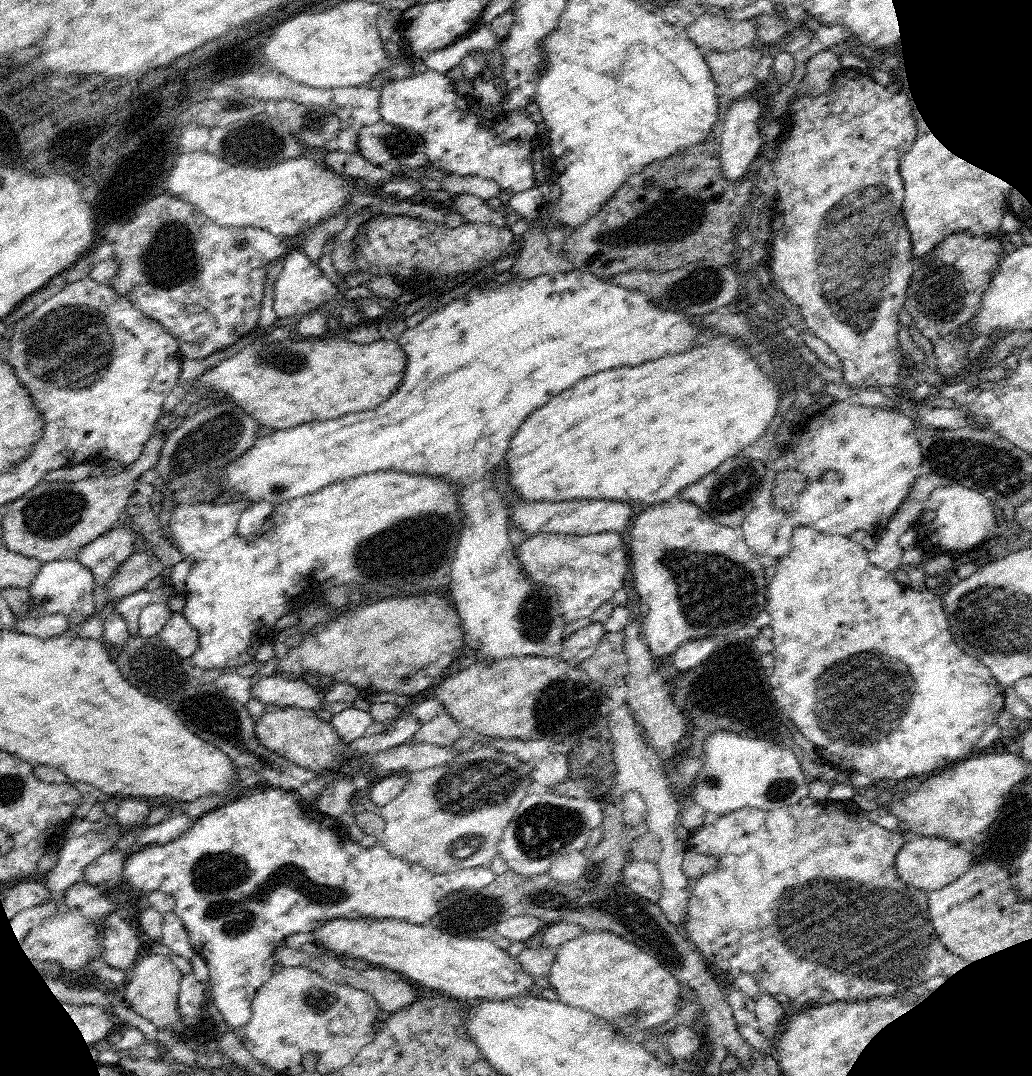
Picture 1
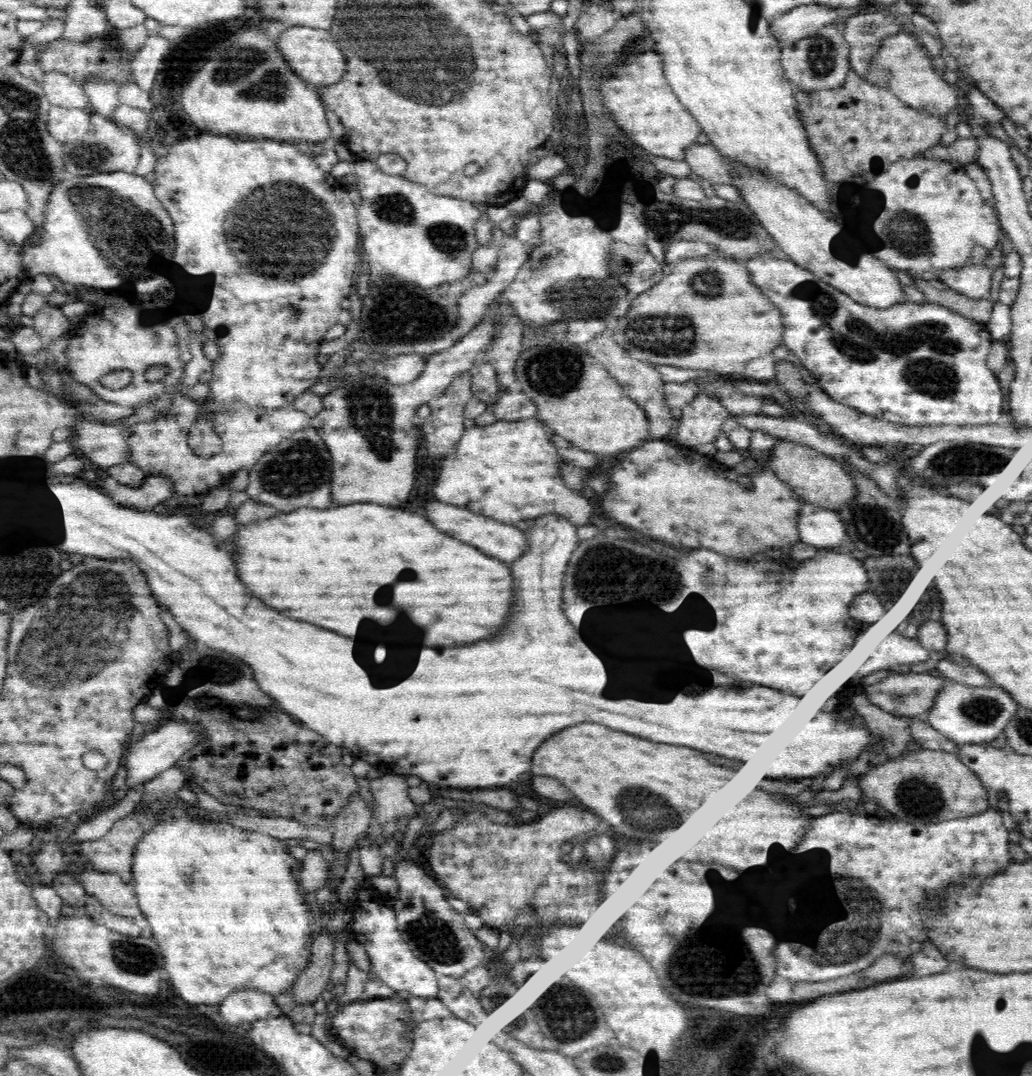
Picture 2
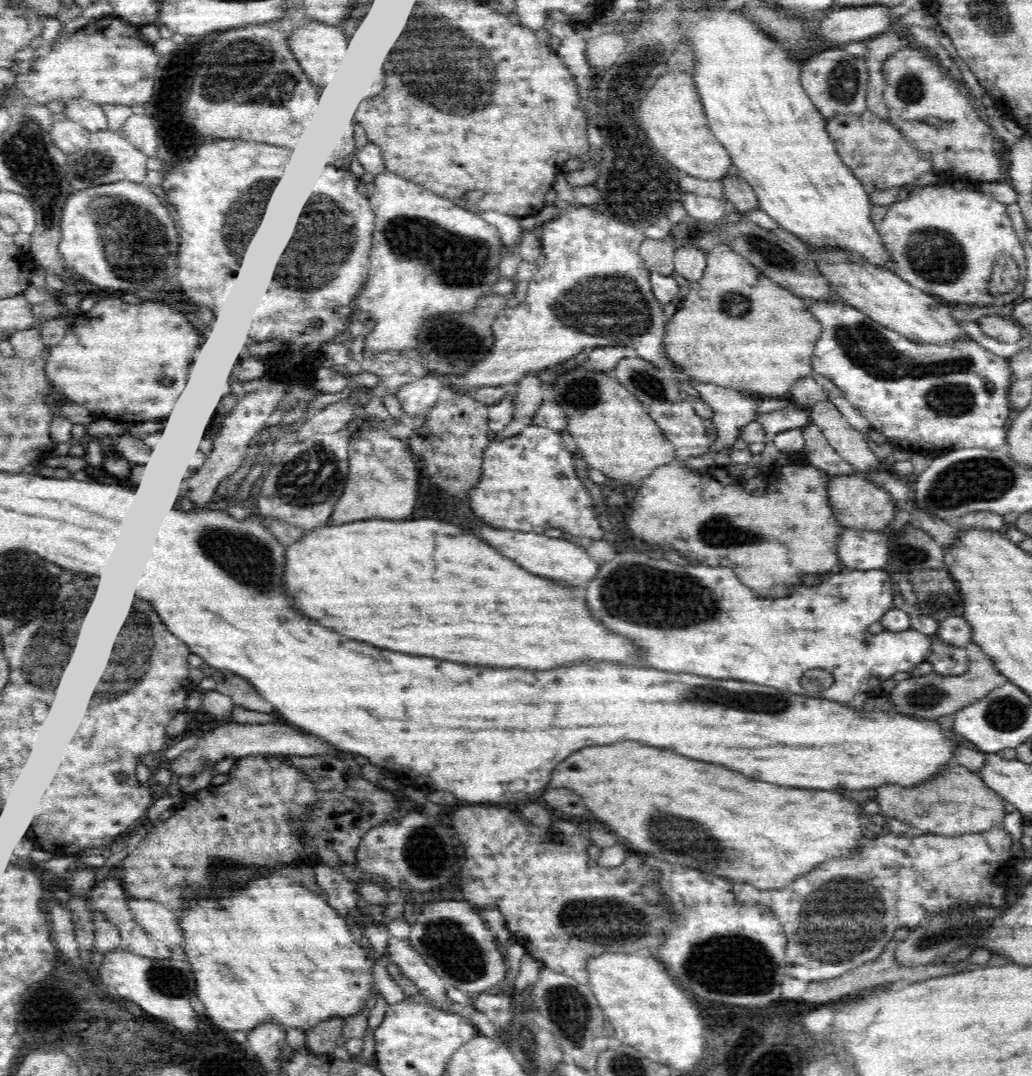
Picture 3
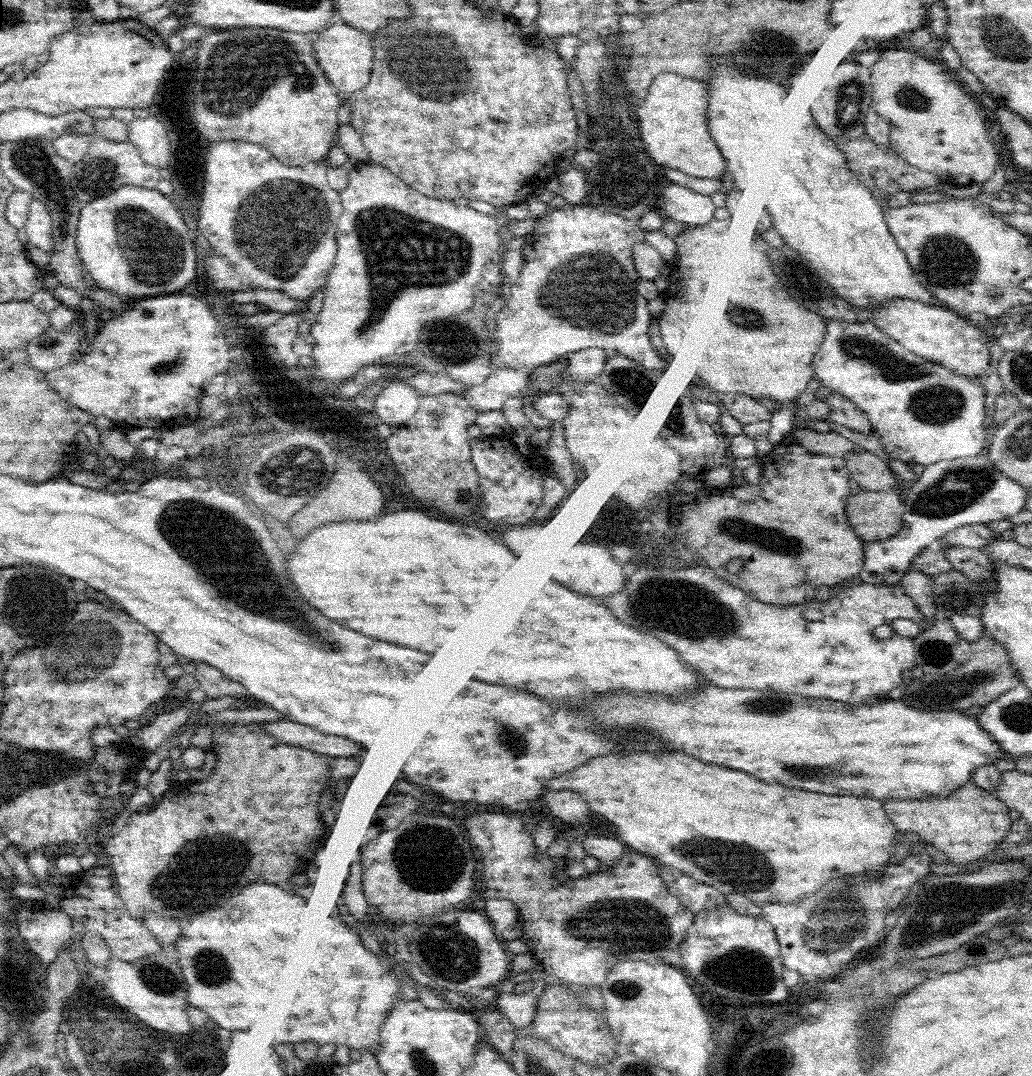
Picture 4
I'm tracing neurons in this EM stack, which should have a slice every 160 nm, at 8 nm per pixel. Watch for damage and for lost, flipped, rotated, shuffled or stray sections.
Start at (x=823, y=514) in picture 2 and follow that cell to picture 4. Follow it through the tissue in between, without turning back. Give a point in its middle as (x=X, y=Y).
(x=950, y=494)

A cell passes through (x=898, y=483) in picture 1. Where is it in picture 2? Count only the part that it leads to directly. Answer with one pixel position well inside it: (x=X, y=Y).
(x=248, y=433)

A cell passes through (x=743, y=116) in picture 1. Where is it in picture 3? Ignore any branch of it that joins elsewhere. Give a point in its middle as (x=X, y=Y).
(x=239, y=740)

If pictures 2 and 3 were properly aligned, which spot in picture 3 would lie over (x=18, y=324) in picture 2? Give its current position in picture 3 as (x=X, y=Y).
(x=9, y=322)

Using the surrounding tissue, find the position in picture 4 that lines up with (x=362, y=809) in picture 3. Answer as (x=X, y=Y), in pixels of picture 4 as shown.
(x=339, y=796)

